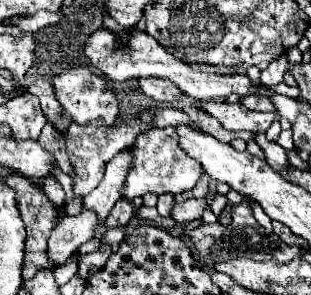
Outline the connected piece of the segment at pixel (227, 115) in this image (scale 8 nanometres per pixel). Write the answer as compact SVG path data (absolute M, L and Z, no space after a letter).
M206 101L200 103L198 107L206 109L212 113L228 131L254 131L254 133L264 133L278 117L276 113L256 113L250 111L242 105L228 105L228 103L216 103L216 101Z

